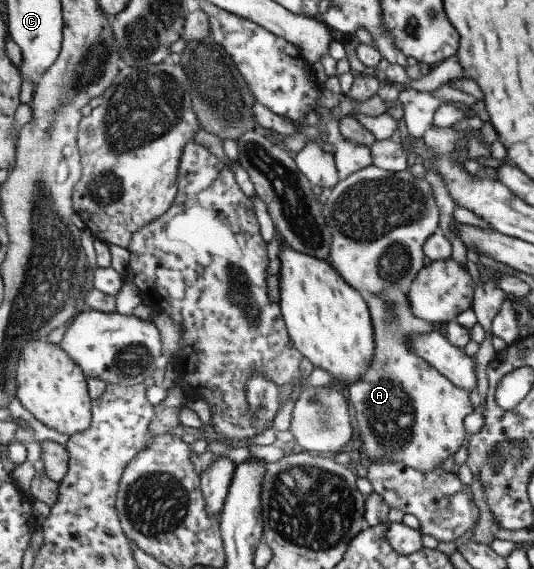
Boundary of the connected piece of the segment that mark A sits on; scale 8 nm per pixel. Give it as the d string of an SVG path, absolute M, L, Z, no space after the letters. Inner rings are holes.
M394 287L382 295L368 293L364 297L373 318L376 353L368 371L348 388L363 443L361 451L372 462L402 462L409 468L431 472L466 444L464 420L474 412L470 392L452 385L410 349L410 336L434 332L436 326L414 315L408 290Z

